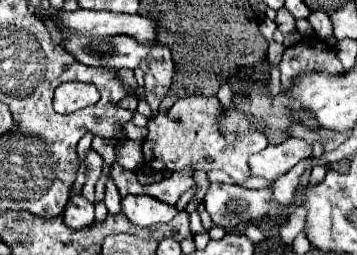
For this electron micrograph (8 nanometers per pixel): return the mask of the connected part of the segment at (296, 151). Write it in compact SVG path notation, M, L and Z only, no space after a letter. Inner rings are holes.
M287 138L281 144L269 144L265 150L249 158L251 174L275 182L287 174L299 160L311 156L311 146L301 138Z

